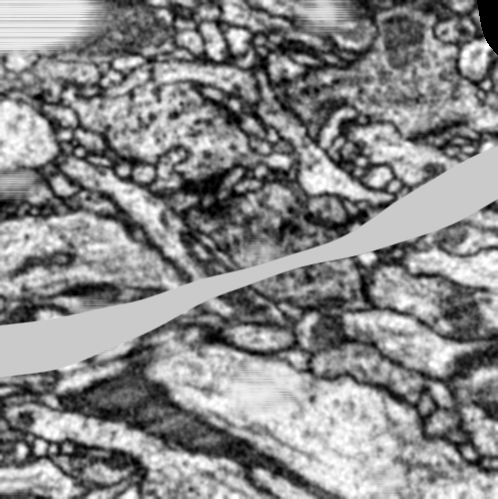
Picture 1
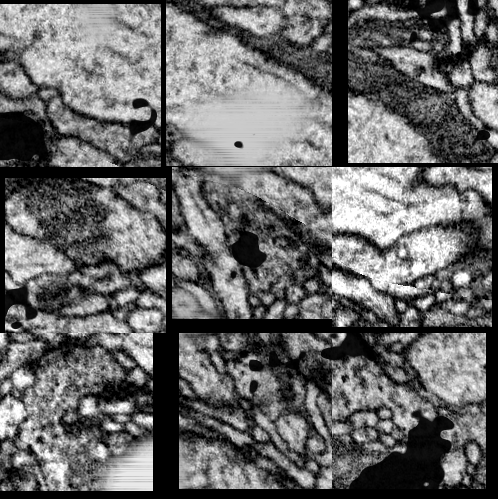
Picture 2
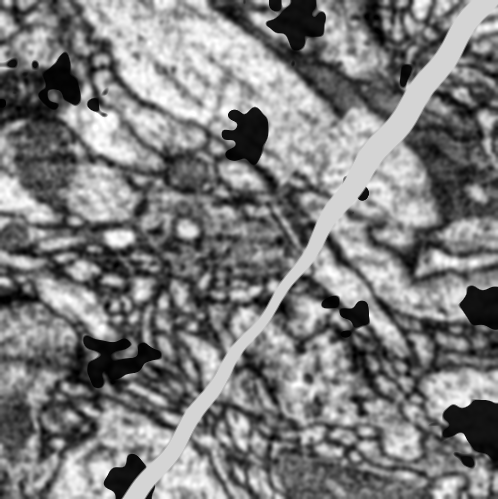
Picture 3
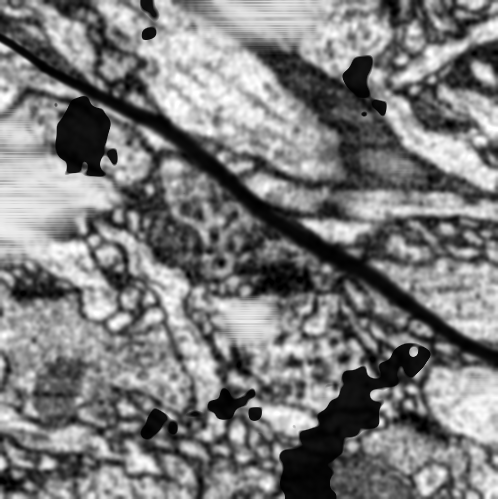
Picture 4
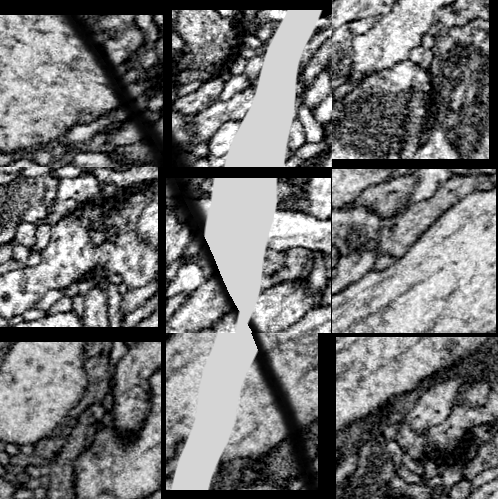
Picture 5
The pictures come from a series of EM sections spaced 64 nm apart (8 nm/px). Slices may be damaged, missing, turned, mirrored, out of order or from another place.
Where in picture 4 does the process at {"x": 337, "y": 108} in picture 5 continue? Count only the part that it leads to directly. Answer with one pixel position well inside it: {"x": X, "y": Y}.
{"x": 41, "y": 123}

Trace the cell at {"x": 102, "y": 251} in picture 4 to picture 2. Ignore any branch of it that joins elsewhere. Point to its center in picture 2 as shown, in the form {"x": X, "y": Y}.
{"x": 144, "y": 322}

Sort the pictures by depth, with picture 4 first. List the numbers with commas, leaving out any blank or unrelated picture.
4, 1, 3, 2, 5

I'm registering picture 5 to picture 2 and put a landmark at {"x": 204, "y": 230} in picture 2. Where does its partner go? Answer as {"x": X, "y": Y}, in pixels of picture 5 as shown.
{"x": 289, "y": 230}

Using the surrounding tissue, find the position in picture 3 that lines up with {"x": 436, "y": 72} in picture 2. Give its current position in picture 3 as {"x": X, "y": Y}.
{"x": 475, "y": 118}

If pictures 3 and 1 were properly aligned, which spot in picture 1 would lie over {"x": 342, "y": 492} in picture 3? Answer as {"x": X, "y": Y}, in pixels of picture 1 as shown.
{"x": 106, "y": 28}

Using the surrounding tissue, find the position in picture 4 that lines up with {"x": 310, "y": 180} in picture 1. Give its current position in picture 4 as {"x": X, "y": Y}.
{"x": 178, "y": 275}

